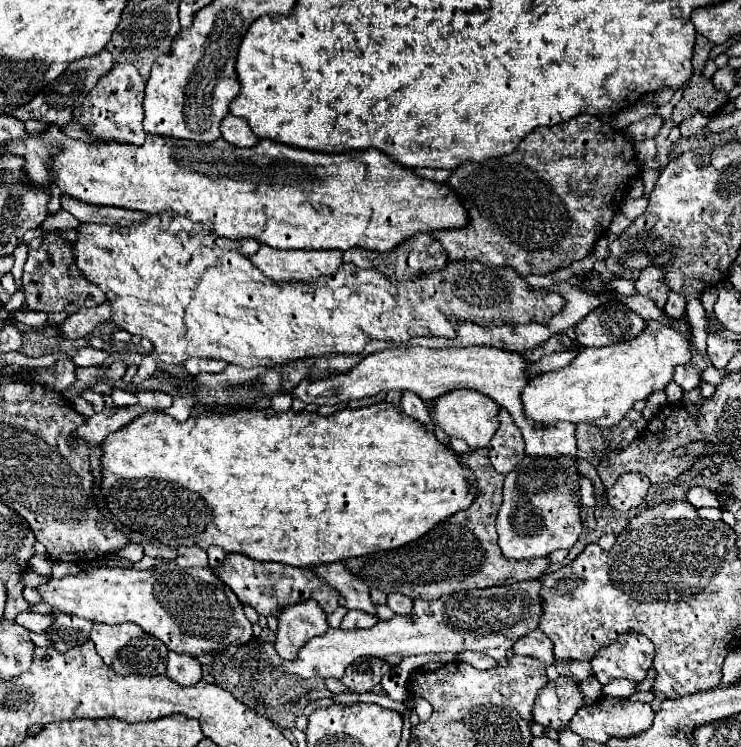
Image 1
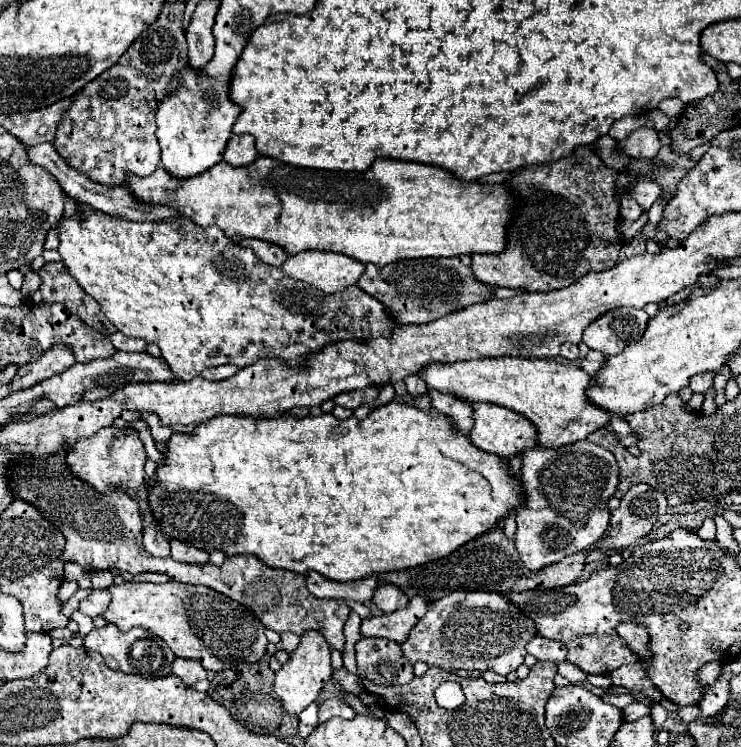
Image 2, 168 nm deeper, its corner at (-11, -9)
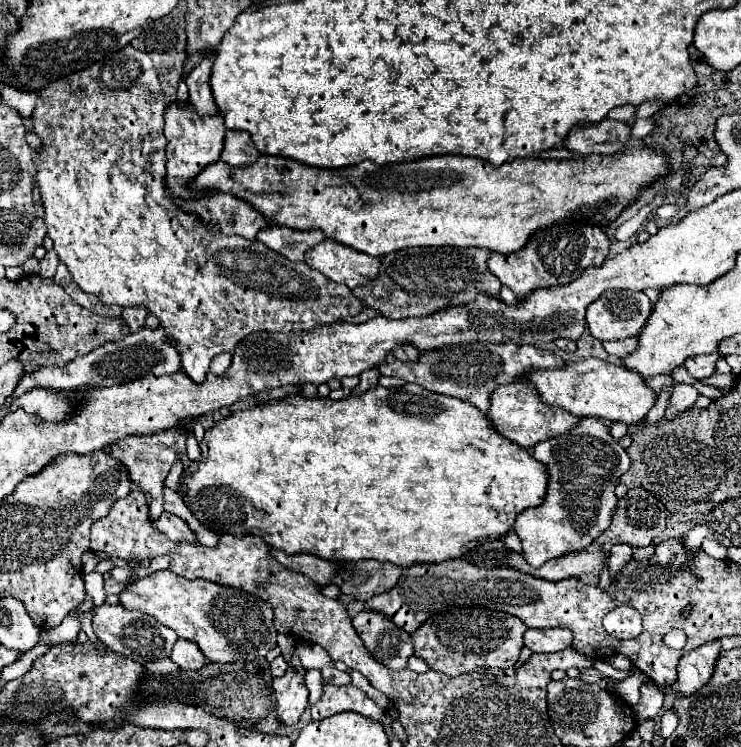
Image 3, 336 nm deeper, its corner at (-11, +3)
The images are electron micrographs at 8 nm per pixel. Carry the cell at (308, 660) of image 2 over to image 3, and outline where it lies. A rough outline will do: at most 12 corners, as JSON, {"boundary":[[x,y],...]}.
{"boundary":[[299,672],[273,680],[277,720],[299,722],[309,690]]}

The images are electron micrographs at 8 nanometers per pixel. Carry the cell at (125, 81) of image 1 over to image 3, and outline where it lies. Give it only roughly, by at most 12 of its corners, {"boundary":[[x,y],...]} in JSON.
{"boundary":[[125,46],[37,92],[53,250],[153,312],[203,382],[347,286],[165,196],[167,108]]}

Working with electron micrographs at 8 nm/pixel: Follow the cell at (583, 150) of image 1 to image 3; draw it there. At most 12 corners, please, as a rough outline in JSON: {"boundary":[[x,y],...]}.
{"boundary":[[563,224],[535,232],[489,268],[519,300],[601,266],[605,228]]}

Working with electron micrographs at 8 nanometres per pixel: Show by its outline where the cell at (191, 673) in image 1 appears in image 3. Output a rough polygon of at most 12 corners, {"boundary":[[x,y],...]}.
{"boundary":[[179,638],[169,658],[183,670],[205,664],[195,642]]}

